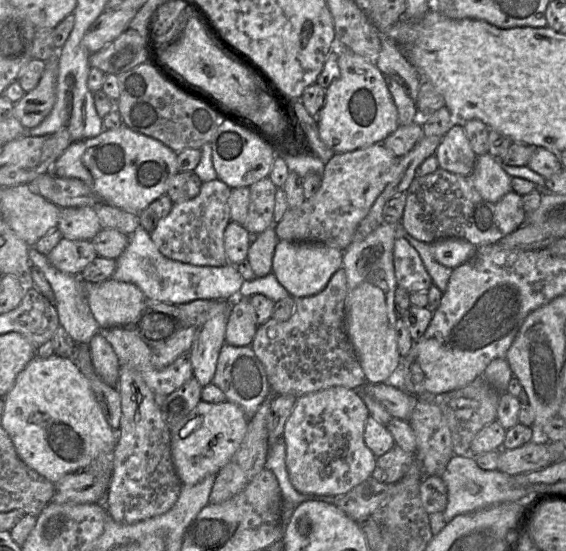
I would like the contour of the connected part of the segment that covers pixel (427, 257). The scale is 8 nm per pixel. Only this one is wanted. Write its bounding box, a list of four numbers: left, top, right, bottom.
[396,224,453,292]

